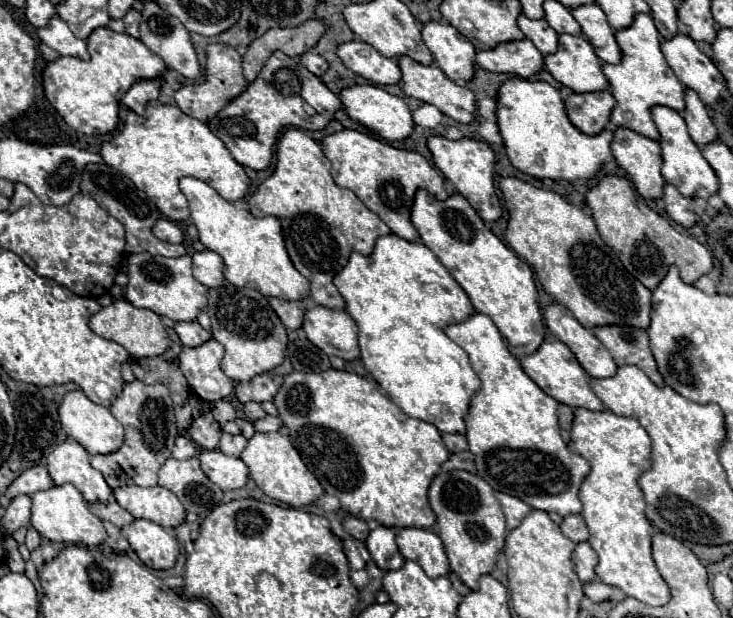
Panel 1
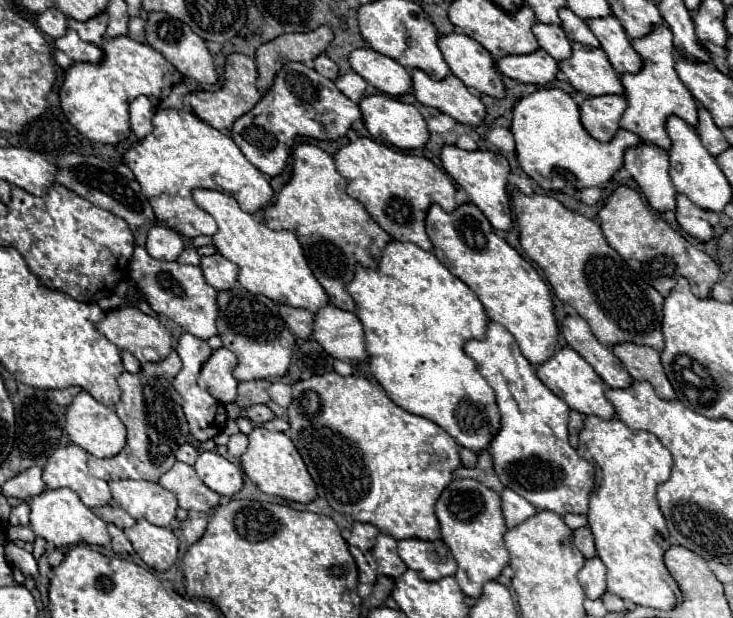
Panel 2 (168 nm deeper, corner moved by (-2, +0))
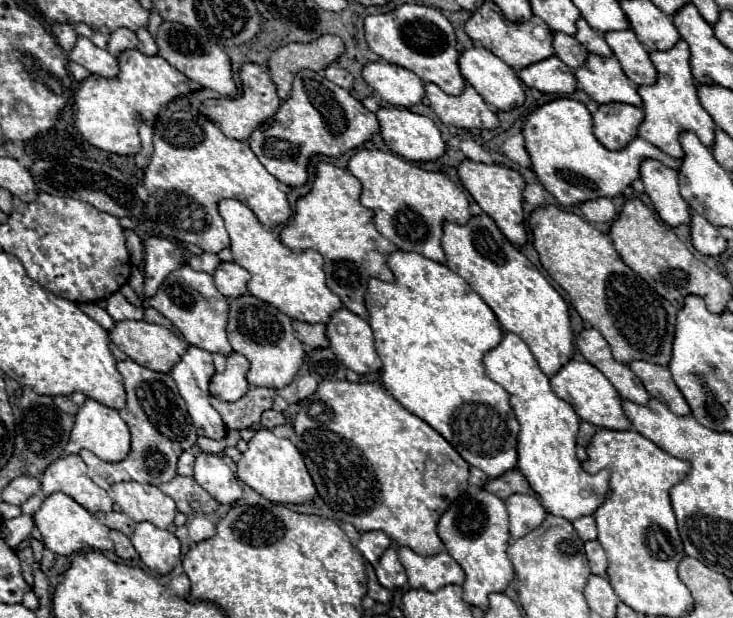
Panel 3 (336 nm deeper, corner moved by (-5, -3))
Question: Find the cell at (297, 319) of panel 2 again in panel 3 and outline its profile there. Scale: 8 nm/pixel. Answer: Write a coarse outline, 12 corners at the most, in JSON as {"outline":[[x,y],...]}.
{"outline":[[292,322],[296,338],[312,350],[328,348],[326,324]]}

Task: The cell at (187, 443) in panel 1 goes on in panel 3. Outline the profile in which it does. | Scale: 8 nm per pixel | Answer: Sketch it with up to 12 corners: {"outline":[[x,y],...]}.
{"outline":[[184,452],[178,460],[178,474],[192,476],[194,454]]}

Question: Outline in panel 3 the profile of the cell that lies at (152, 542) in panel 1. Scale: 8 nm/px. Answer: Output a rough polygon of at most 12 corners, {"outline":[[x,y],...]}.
{"outline":[[138,522],[130,540],[150,574],[174,570],[180,542]]}

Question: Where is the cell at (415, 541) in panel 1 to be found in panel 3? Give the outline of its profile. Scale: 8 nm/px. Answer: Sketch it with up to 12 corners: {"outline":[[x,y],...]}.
{"outline":[[398,548],[412,588],[436,592],[462,584],[464,572],[448,554],[420,556]]}

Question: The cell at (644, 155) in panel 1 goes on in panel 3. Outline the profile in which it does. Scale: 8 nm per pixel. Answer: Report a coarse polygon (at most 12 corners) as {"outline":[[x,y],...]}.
{"outline":[[644,160],[640,178],[658,216],[672,228],[690,224],[678,174]]}

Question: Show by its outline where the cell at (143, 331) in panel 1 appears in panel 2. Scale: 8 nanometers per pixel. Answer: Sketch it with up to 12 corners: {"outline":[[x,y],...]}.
{"outline":[[137,307],[113,309],[97,323],[139,363],[171,353],[171,333]]}

